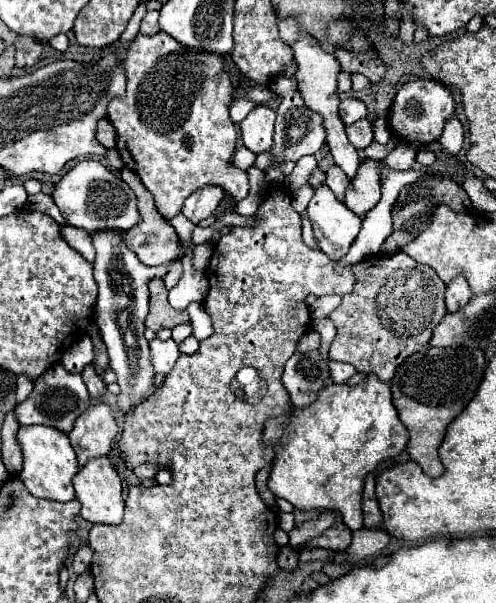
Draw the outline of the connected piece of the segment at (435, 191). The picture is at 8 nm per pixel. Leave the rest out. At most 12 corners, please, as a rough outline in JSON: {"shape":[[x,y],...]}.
{"shape":[[427,174],[407,184],[391,216],[379,254],[401,252],[429,226],[439,204],[471,212],[453,178]]}

